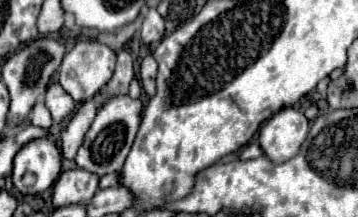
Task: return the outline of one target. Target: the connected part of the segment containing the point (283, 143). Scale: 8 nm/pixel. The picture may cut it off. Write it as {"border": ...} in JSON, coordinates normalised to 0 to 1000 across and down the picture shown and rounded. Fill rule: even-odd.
{"border":[[[821,493],[782,502],[765,539],[754,539],[754,558],[732,567],[721,622],[732,705],[765,751],[788,751],[810,724],[827,724],[844,650],[855,641],[860,585],[866,558],[849,539],[844,512]]]}

